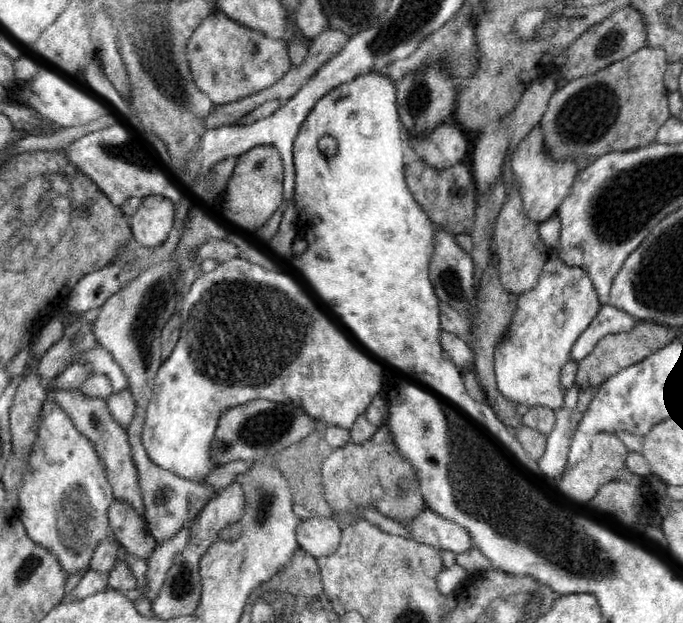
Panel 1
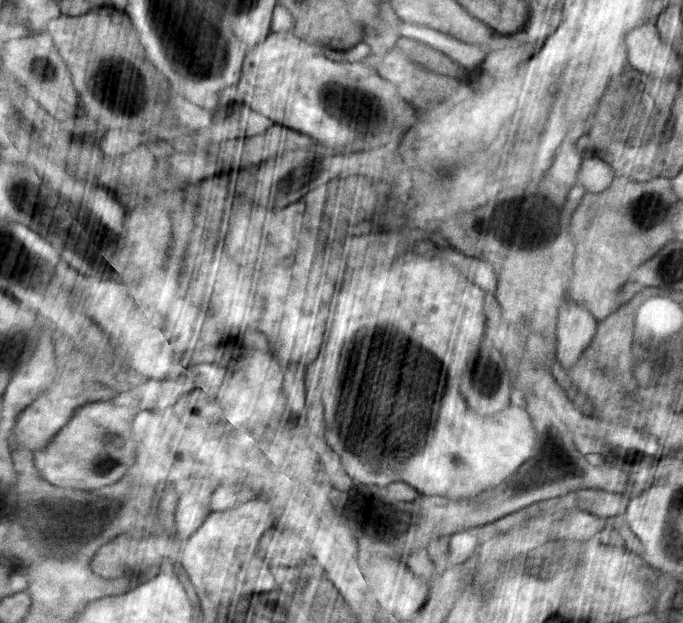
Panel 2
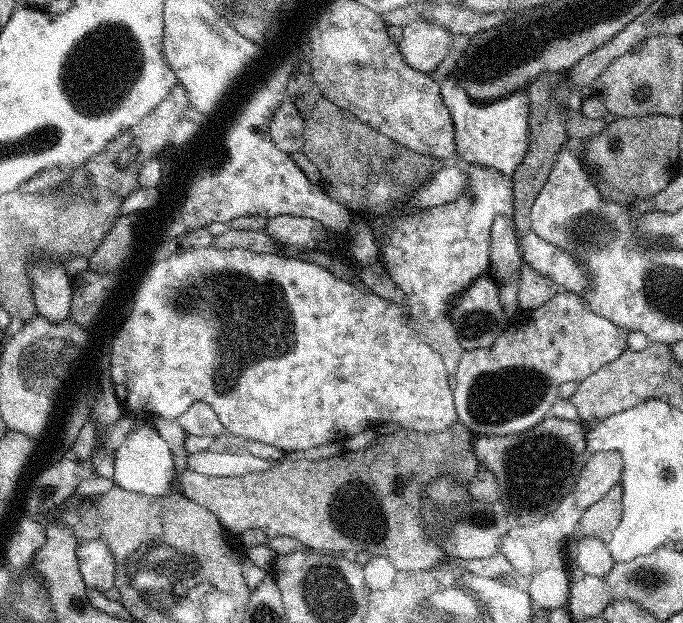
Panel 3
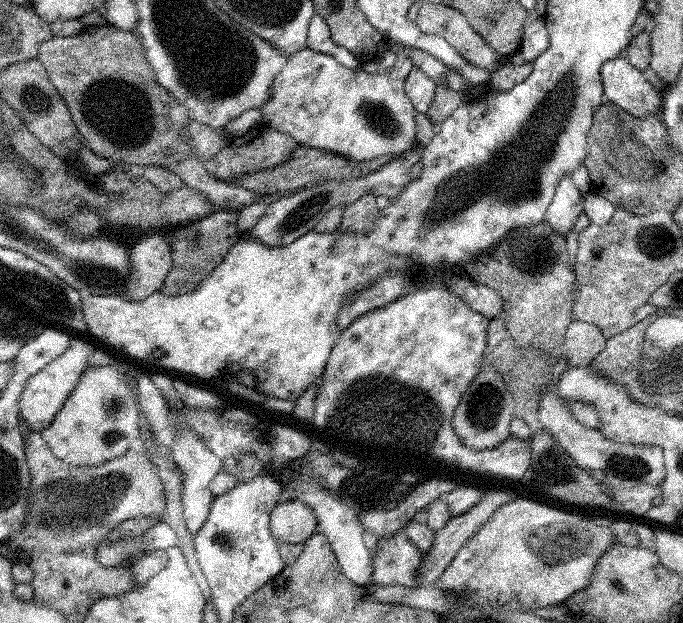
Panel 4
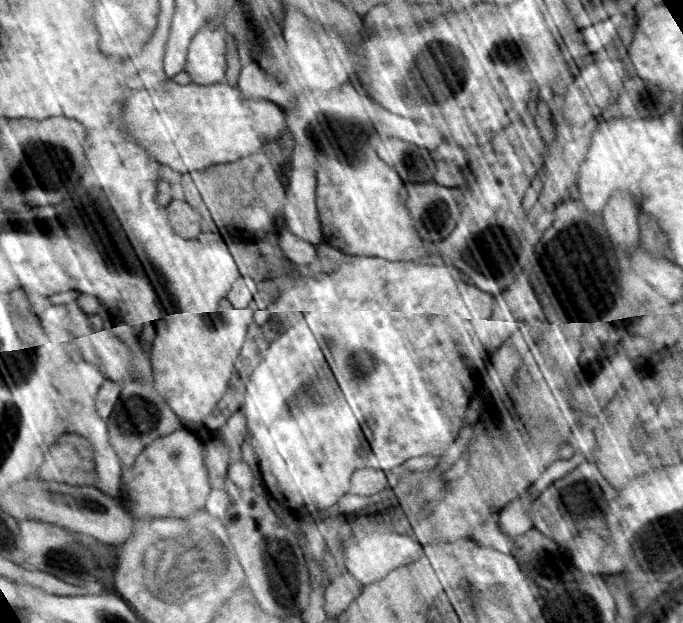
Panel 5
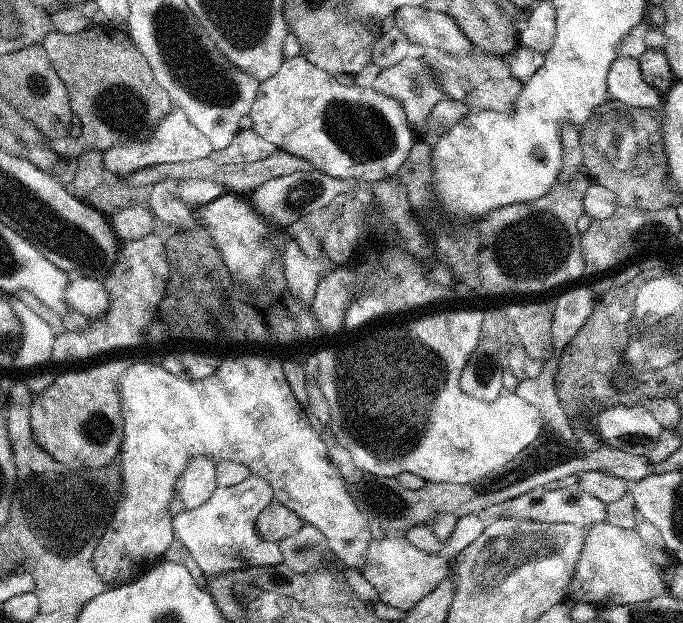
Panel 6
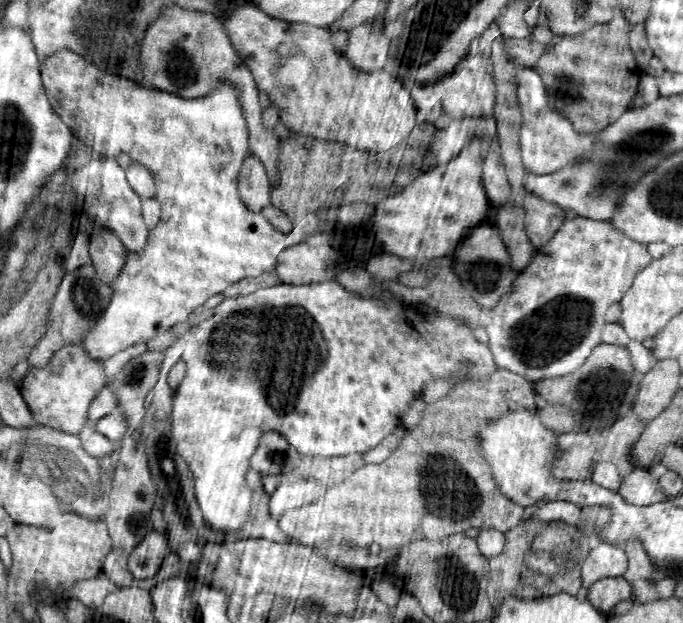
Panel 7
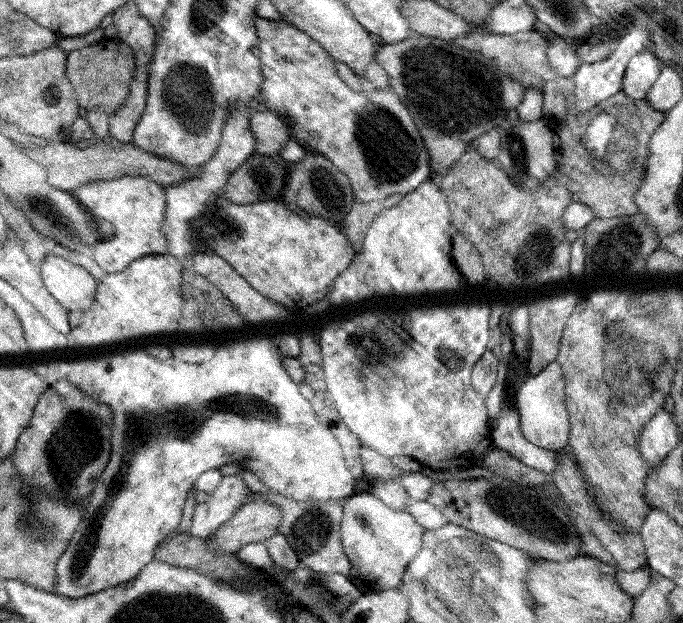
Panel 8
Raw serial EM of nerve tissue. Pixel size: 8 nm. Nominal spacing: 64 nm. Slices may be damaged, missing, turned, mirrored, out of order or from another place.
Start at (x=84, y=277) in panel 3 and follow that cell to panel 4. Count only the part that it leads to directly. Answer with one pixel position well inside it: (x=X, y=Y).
(x=396, y=563)

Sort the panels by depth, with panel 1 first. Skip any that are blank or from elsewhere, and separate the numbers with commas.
1, 4, 2, 6, 7, 3, 8, 5

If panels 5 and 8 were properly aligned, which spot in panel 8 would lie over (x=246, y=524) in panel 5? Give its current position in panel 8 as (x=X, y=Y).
(x=457, y=506)

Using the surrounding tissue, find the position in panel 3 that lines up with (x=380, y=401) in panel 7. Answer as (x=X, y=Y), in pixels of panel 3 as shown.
(x=327, y=410)

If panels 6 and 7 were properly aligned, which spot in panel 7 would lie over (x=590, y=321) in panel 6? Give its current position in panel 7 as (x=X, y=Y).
(x=334, y=571)

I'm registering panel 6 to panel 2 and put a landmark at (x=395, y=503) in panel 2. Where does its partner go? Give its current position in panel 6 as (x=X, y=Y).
(x=403, y=492)

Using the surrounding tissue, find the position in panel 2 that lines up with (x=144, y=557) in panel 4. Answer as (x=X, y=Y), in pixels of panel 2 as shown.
(x=136, y=566)

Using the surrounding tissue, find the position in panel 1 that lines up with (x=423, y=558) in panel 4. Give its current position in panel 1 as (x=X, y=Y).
(x=67, y=374)

